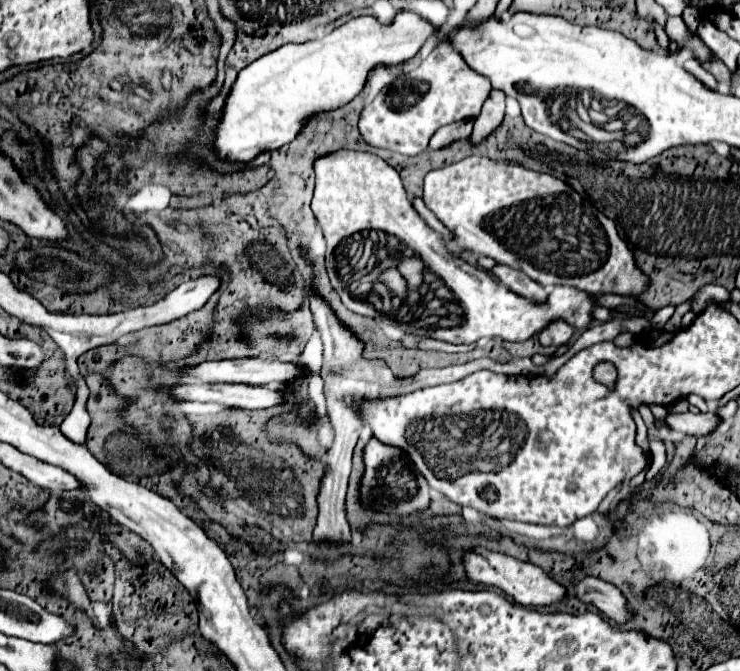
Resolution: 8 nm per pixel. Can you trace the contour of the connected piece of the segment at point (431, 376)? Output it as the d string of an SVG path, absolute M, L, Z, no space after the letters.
M311 292L309 294L311 300L311 312L313 312L313 320L321 332L323 338L323 346L325 346L325 362L323 362L323 370L321 376L325 380L325 396L327 396L327 412L329 412L329 420L331 426L335 430L335 440L333 446L327 452L327 462L325 462L325 476L321 478L321 486L319 486L319 494L317 494L317 506L319 506L319 518L317 518L317 526L313 532L313 540L315 544L349 544L351 542L351 528L347 524L345 518L345 492L347 492L347 480L349 480L349 472L351 472L351 454L353 448L359 440L361 428L365 426L365 422L361 420L361 416L357 414L357 408L351 406L353 398L357 400L383 400L383 398L393 398L405 392L413 392L413 390L421 390L425 386L435 386L435 384L445 384L445 382L455 382L461 380L477 370L493 370L493 372L501 372L501 374L531 374L531 376L551 376L559 366L565 364L565 360L573 357L591 346L593 342L603 342L603 340L615 340L620 331L620 322L624 328L625 320L613 319L593 326L589 330L585 330L571 346L565 354L553 358L551 362L547 362L545 366L535 366L531 362L531 358L521 358L517 362L507 362L507 364L499 364L495 360L483 358L483 360L473 360L461 366L447 366L447 368L439 368L439 370L421 370L415 378L407 378L407 380L397 380L391 370L387 368L387 372L379 370L379 364L373 364L371 360L363 358L363 348L365 342L335 314L335 310L327 304L327 300L319 294L319 292Z

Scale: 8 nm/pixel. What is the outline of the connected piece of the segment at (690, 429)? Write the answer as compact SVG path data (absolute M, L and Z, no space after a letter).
M707 412L707 414L669 414L667 416L667 424L673 430L679 432L687 432L687 434L695 434L695 436L703 436L703 434L713 434L719 428L719 416L717 412Z

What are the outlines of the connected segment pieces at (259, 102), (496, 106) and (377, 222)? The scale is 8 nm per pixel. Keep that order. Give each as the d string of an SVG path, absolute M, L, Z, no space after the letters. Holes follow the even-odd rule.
M399 12L389 24L383 24L373 16L359 16L335 28L323 40L309 40L303 44L285 44L257 58L255 62L251 62L247 68L239 72L231 92L225 98L219 122L213 130L213 148L217 150L221 160L247 164L263 152L277 150L289 144L305 128L305 124L311 118L323 112L337 110L343 104L349 104L363 90L367 82L367 74L373 68L397 66L397 64L411 60L421 50L421 46L437 32L439 28L435 24L431 24L429 20L413 12Z
M493 90L483 104L481 114L475 118L473 132L471 132L471 142L481 144L481 140L487 140L487 134L493 134L495 128L503 122L505 116L505 94L499 90Z
M337 150L331 154L319 156L313 162L313 170L315 170L315 194L313 194L311 208L317 216L317 220L321 222L321 228L323 228L325 240L327 240L327 254L325 254L327 262L329 262L327 272L329 272L333 288L339 292L341 300L351 310L361 312L361 314L375 314L373 318L389 320L391 324L401 326L404 332L419 335L417 330L413 330L412 325L401 323L399 320L395 322L391 316L377 316L377 306L373 306L369 302L369 294L363 294L367 298L363 298L359 294L357 296L351 294L349 284L353 280L353 268L351 268L351 272L345 270L345 276L351 274L349 278L343 276L343 266L347 266L343 262L355 262L357 268L361 270L361 272L357 272L357 276L361 274L361 280L363 280L363 268L367 268L367 258L361 258L361 252L365 250L363 240L361 240L363 234L355 234L355 232L376 230L395 234L401 242L411 246L411 250L415 250L415 254L419 254L419 258L423 258L423 264L435 276L439 276L455 296L457 306L451 308L449 326L447 328L439 326L437 329L425 328L426 337L445 340L451 344L473 344L479 338L501 338L505 342L523 342L523 340L529 340L531 336L543 332L555 320L563 320L577 328L587 328L593 322L593 310L597 308L595 298L601 294L591 294L587 290L577 290L573 286L555 286L545 302L537 302L537 300L513 294L505 286L497 286L497 282L489 276L487 270L471 266L465 260L451 256L449 248L445 244L441 244L441 238L427 226L427 222L411 206L411 200L405 194L405 188L401 184L397 170L393 166L389 166L377 154L355 152L355 150ZM331 258L335 258L337 262L333 264Z

